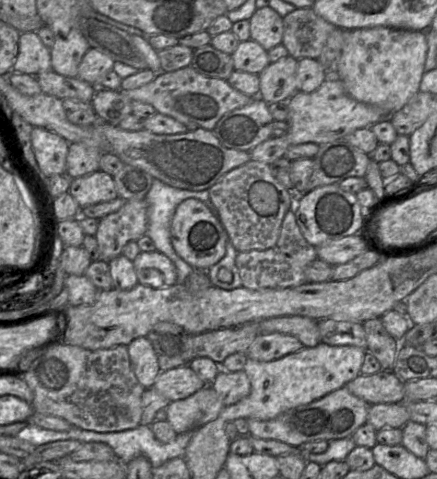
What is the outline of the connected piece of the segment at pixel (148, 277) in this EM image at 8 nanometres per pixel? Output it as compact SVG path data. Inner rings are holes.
M141 251L132 262L140 284L161 289L177 283L174 263L161 252Z

